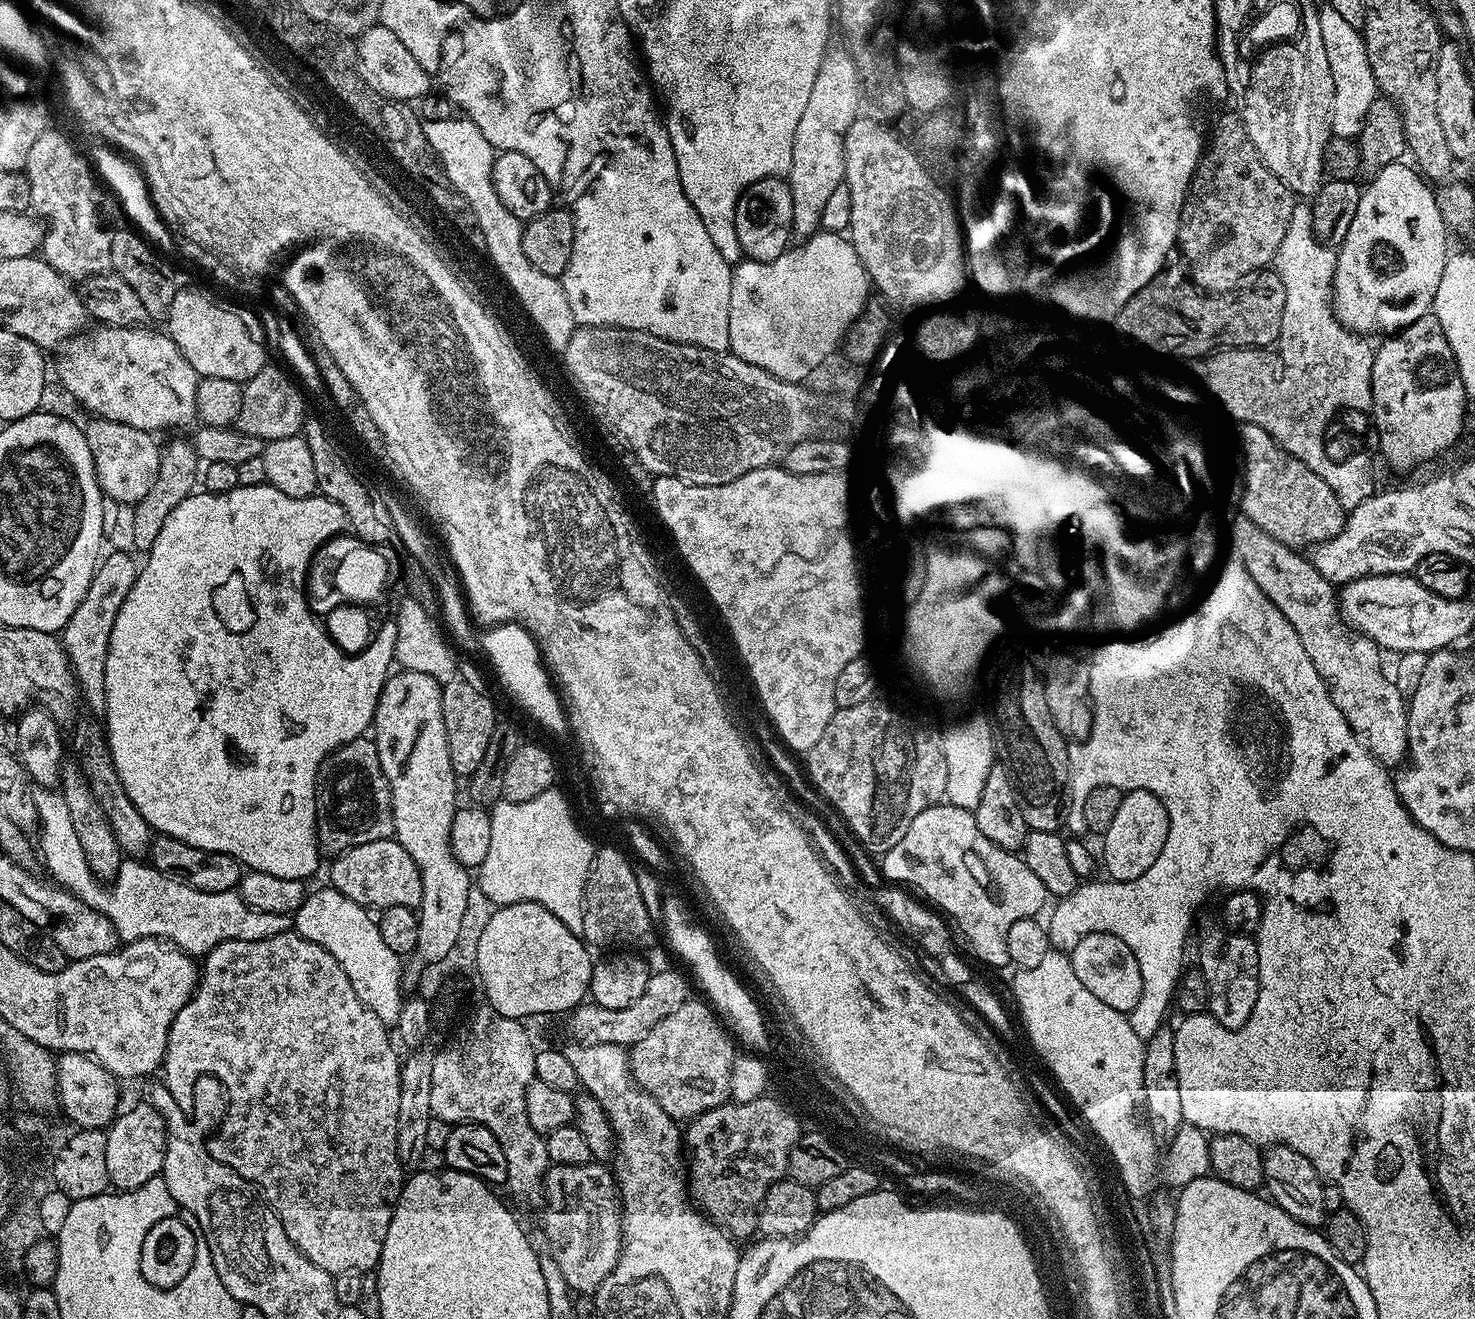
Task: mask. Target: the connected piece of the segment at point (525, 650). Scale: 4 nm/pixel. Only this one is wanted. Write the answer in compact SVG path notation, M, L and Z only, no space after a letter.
M498 624L485 627L483 631L480 648L484 651L485 658L492 663L503 688L548 733L566 732L568 723L565 707L549 669L543 662L543 655L536 645L536 640L520 624Z

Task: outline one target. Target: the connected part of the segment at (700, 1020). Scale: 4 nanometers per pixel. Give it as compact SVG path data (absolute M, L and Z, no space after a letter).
M690 998L674 1014L666 1014L646 1038L631 1045L632 1077L673 1120L687 1122L729 1099L732 1067L738 1057L736 1048L737 1041L713 1012L712 1005Z

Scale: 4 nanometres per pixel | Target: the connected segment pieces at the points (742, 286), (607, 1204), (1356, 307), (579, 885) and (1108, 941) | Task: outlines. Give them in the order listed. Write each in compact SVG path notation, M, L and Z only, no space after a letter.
M817 230L796 245L773 260L741 259L733 267L730 282L728 346L731 355L766 370L779 380L792 380L794 376L790 346L794 346L796 350L801 348L806 354L821 352L831 357L837 351L842 334L869 303L868 271L862 266L847 235Z
M589 1162L582 1166L556 1164L549 1167L542 1185L543 1195L548 1195L548 1205L544 1208L544 1232L549 1242L557 1248L554 1253L556 1265L562 1270L568 1287L576 1294L597 1292L620 1261L620 1250L624 1246L622 1205L618 1199L616 1179L609 1169L607 1172L600 1164L603 1163Z
M1397 162L1389 167L1383 175L1378 174L1371 177L1368 188L1366 184L1366 187L1360 193L1357 212L1354 214L1353 220L1349 222L1349 229L1346 230L1340 240L1340 248L1338 247L1336 252L1336 279L1332 290L1332 306L1336 319L1352 332L1359 332L1361 334L1369 334L1368 332L1399 333L1406 326L1418 322L1418 318L1429 315L1432 303L1436 297L1436 291L1438 290L1438 282L1442 282L1442 270L1446 266L1450 255L1450 249L1448 249L1450 233L1444 224L1442 210L1438 210L1438 202L1436 201L1436 192L1433 185L1411 163L1408 164Z
M553 786L530 801L517 804L497 802L491 805L490 815L490 848L486 850L486 858L480 864L478 875L478 892L492 903L501 906L512 903L534 902L544 906L574 933L584 931L584 891L590 874L594 844L584 837L582 829L576 825L572 817L572 808L568 800Z
M1101 932L1090 934L1070 950L1070 959L1074 974L1078 974L1082 986L1086 986L1094 998L1099 998L1106 1002L1106 1006L1125 1014L1132 1012L1138 1005L1142 995L1142 973L1134 952L1130 946L1126 946L1126 942L1122 942L1122 938Z

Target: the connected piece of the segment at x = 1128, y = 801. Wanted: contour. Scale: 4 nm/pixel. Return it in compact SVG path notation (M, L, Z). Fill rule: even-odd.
M1138 790L1137 792L1125 792L1121 795L1120 806L1118 808L1118 814L1114 816L1114 822L1110 822L1110 826L1102 834L1102 840L1104 840L1104 860L1102 856L1102 864L1108 867L1108 872L1113 881L1116 882L1134 882L1138 878L1142 878L1148 870L1153 868L1154 865L1158 862L1158 858L1162 854L1162 850L1168 846L1168 831L1170 830L1170 818L1168 817L1168 811L1166 806L1158 797L1154 794L1150 794L1146 790Z

